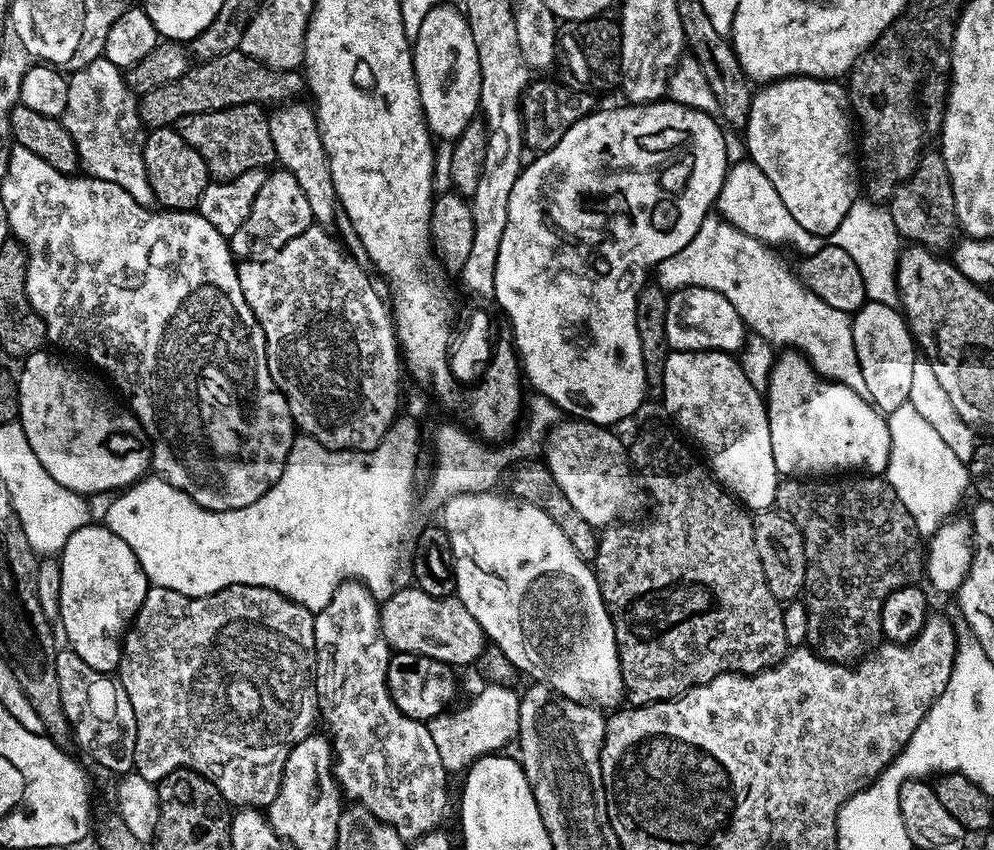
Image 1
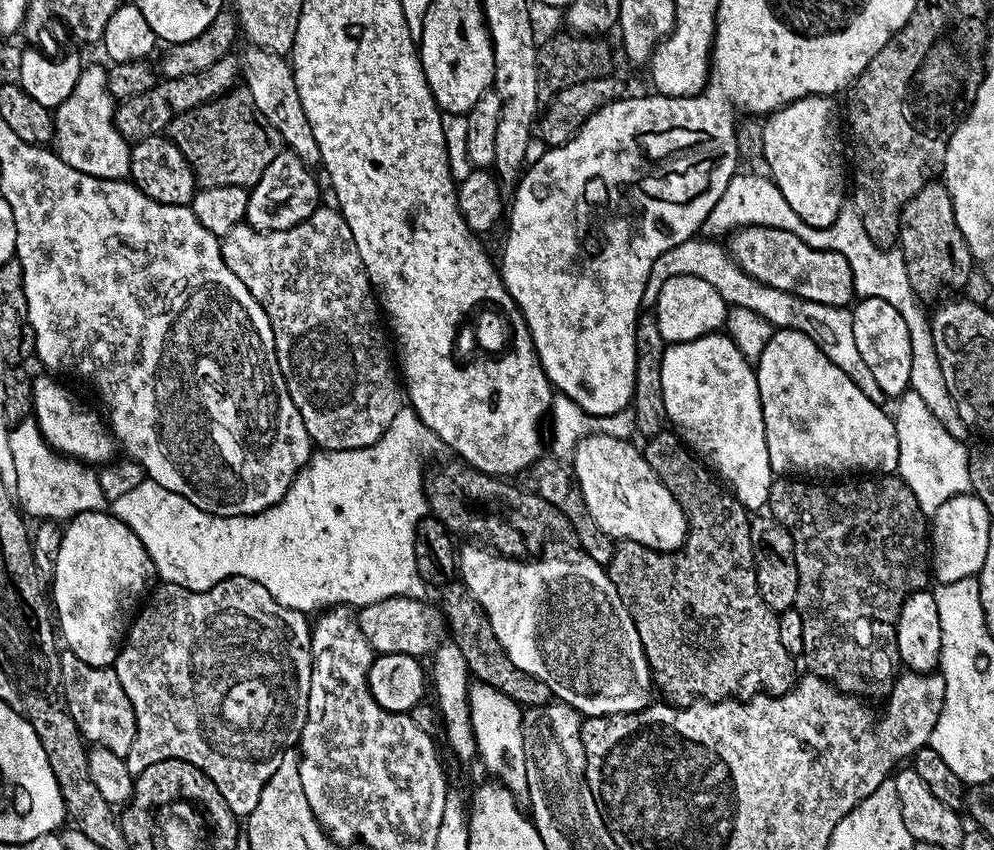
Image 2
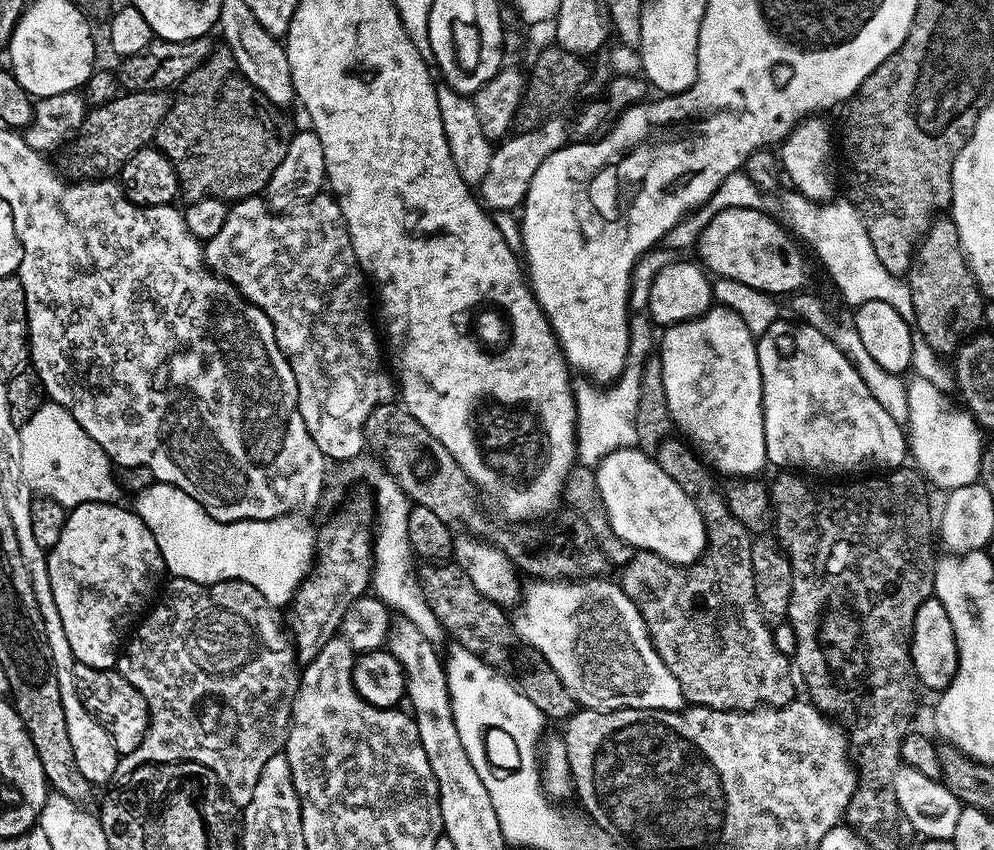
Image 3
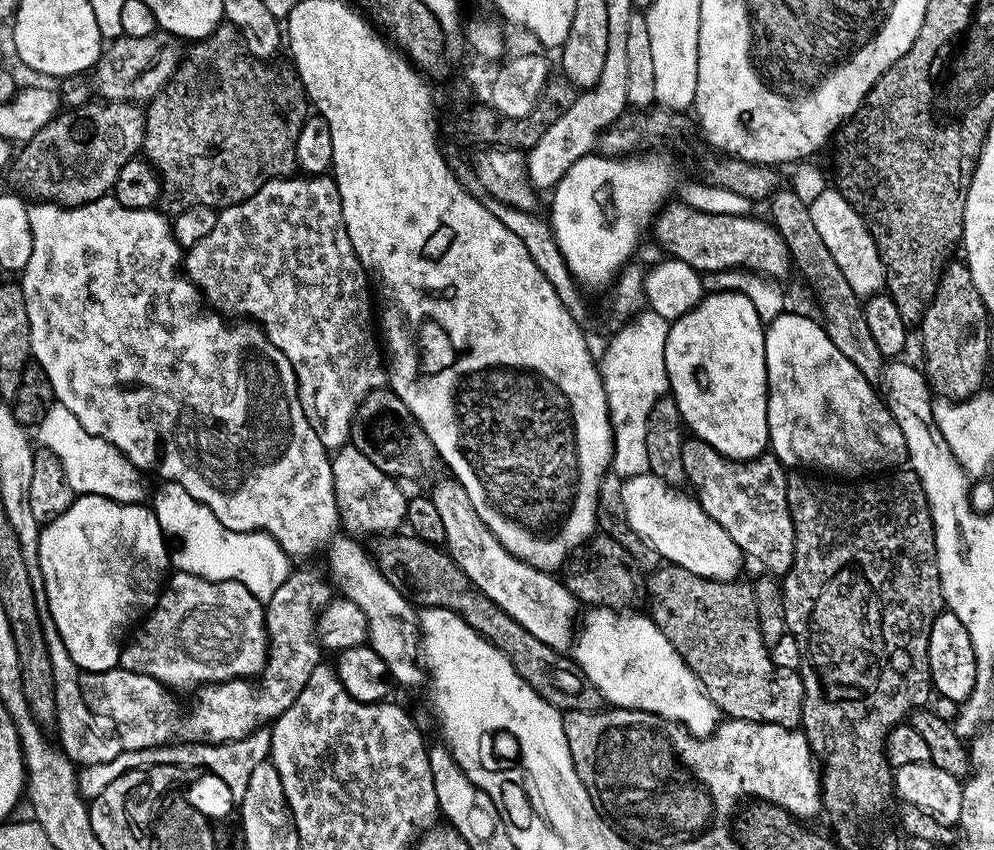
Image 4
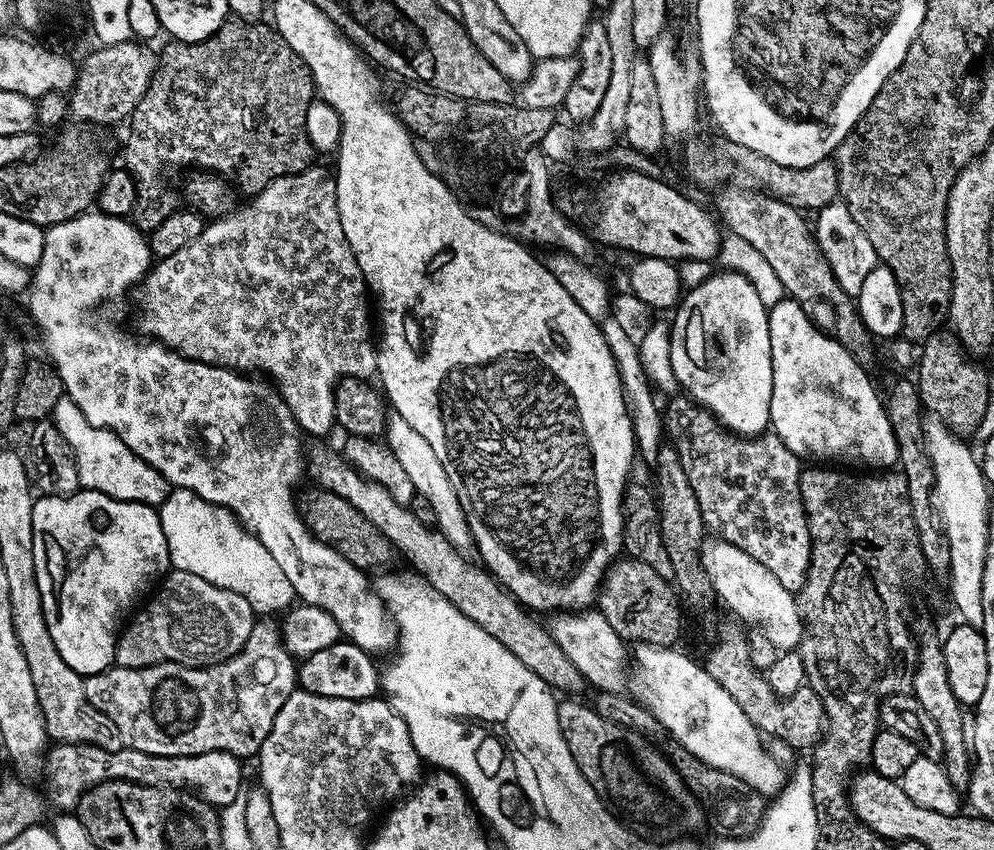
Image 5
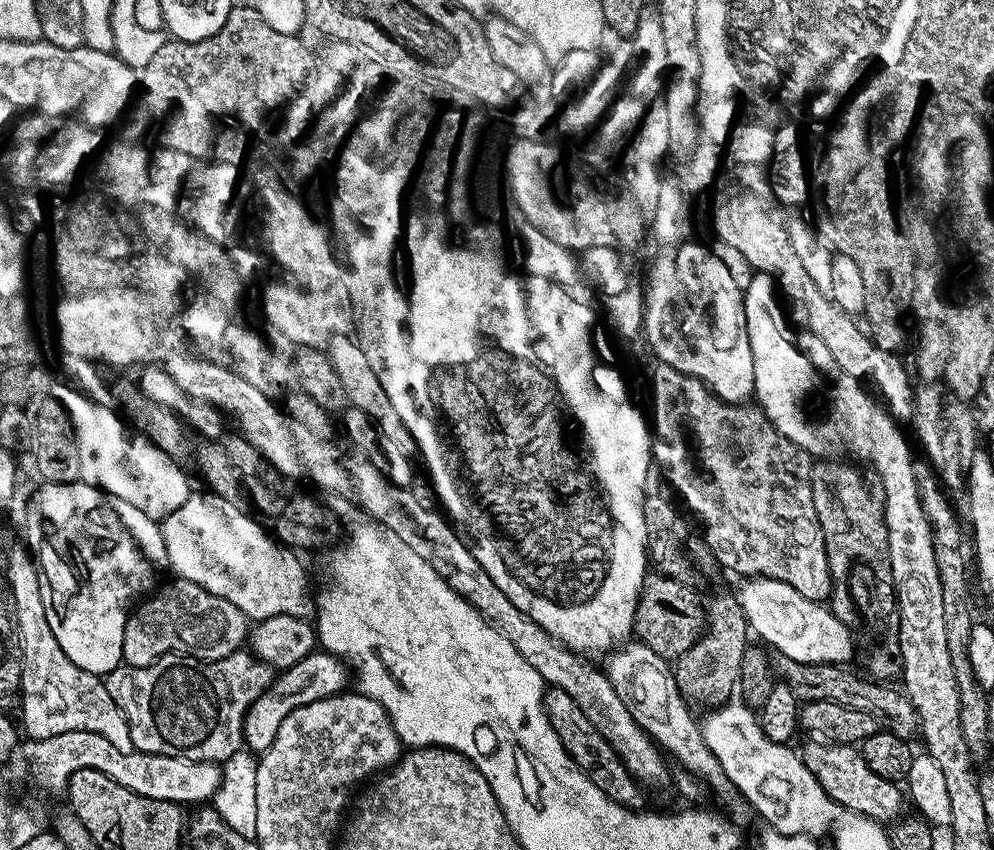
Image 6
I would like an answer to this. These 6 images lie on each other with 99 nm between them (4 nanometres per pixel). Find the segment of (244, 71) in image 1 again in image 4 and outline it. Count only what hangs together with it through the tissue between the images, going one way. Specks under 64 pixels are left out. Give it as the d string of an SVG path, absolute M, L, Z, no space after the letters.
M105 100L93 102L61 111L54 119L38 130L34 138L23 141L10 164L12 180L29 197L40 202L58 204L62 208L77 208L83 204L94 202L98 198L109 195L116 187L116 179L126 162L137 159L144 146L144 113L145 109L130 102L114 102Z

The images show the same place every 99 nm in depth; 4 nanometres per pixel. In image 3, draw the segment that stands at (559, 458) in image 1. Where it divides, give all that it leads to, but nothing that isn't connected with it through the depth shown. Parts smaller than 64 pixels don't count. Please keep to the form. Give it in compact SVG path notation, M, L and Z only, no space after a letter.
M636 446L618 449L594 469L609 526L622 542L633 550L653 552L681 566L704 555L708 534L698 506L649 453Z

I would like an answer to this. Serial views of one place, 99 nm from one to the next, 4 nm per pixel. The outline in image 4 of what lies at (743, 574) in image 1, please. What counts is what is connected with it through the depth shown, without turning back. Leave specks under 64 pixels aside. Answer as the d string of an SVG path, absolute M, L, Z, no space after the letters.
M675 564L660 567L646 580L647 611L721 713L734 720L796 728L804 713L804 683L795 671L774 666L760 633L753 585L707 580Z

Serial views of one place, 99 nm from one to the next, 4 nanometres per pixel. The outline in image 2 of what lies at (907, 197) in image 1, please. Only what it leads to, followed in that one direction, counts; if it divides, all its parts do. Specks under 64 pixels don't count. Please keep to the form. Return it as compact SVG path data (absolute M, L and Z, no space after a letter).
M944 183L922 186L922 190L906 202L900 215L898 251L904 255L910 286L921 301L932 300L947 288L960 288L971 278L972 252L966 246L966 238L962 238L962 230L958 230L952 199Z

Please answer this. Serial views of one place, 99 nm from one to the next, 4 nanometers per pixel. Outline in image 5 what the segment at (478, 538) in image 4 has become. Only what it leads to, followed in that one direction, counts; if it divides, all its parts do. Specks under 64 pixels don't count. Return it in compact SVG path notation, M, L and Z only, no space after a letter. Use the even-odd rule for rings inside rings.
M393 411L386 420L385 443L402 465L402 470L410 477L410 482L415 486L417 495L424 496L430 506L433 506L437 527L444 537L460 553L470 556L475 553L473 534L466 522L465 512L461 503L458 502L457 491L446 474L445 467L438 459L438 454L430 447L430 442L419 434L418 430L410 426L400 414ZM599 609L557 611L547 619L546 627L570 662L578 667L585 681L594 686L593 689L608 693L623 693L626 690L628 672L625 672L624 664L627 645Z

